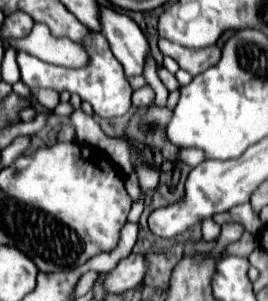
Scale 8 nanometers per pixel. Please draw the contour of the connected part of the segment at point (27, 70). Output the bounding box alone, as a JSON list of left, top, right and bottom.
[18,34,132,118]

